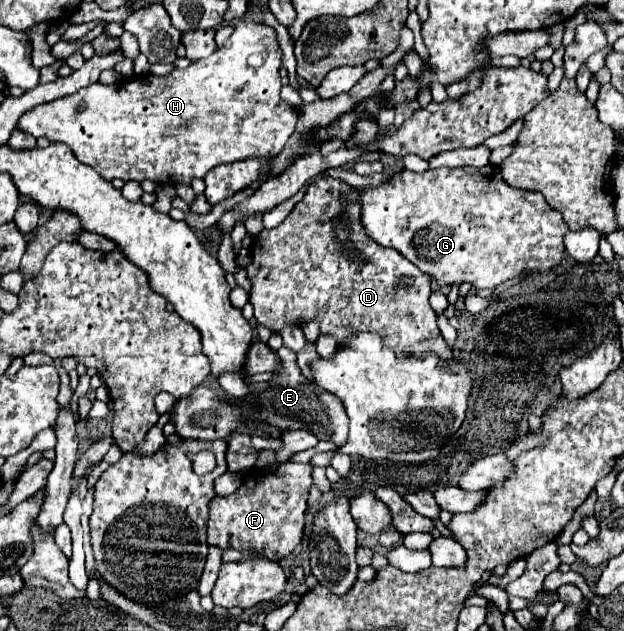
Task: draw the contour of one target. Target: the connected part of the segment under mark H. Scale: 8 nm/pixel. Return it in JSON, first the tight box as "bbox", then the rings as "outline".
{"bbox":[17,20,297,184],"outline":[[[241,20],[235,24],[235,32],[221,50],[191,62],[185,70],[175,68],[169,76],[147,74],[109,86],[95,82],[75,96],[57,98],[27,110],[19,118],[17,128],[35,138],[43,136],[49,142],[67,144],[79,162],[91,166],[109,182],[115,178],[123,182],[141,182],[147,178],[159,184],[191,184],[193,178],[203,178],[219,164],[247,158],[273,158],[283,150],[287,138],[295,132],[297,108],[279,98],[279,68],[281,50],[275,30],[265,24]]]}

